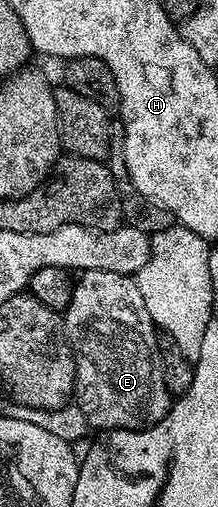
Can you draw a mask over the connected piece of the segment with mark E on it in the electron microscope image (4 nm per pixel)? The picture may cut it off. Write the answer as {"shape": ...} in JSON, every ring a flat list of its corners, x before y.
{"shape":[[83,271,75,279,70,304,62,312,62,321,76,369,74,402,80,405,90,425,97,426,100,432,144,430,164,419,174,398,162,380,162,364,156,343,158,331,150,320,150,312,146,312,146,303,142,300,142,292,138,292,135,277,118,272]]}

